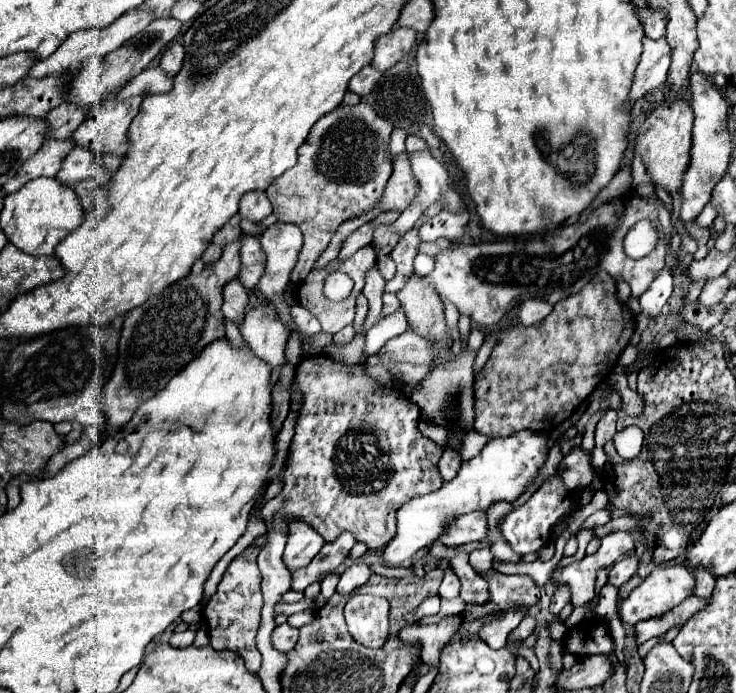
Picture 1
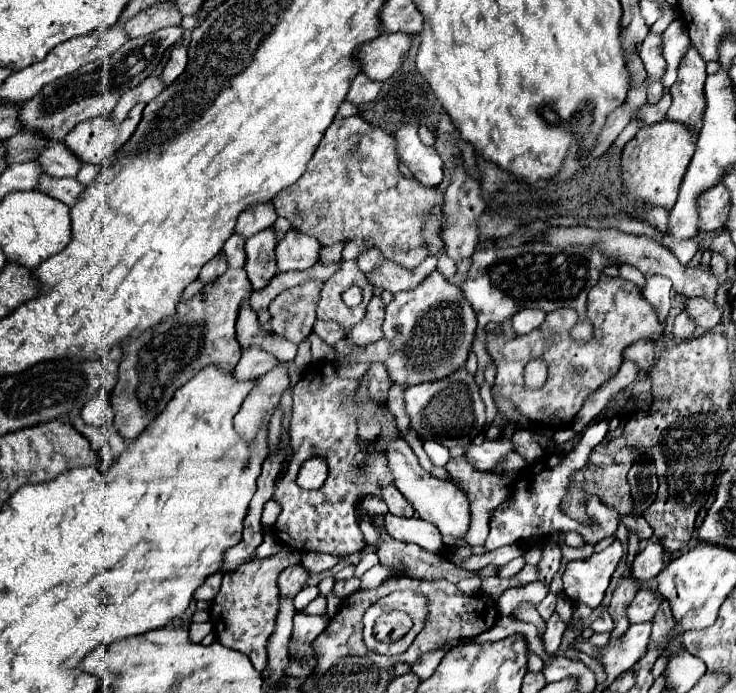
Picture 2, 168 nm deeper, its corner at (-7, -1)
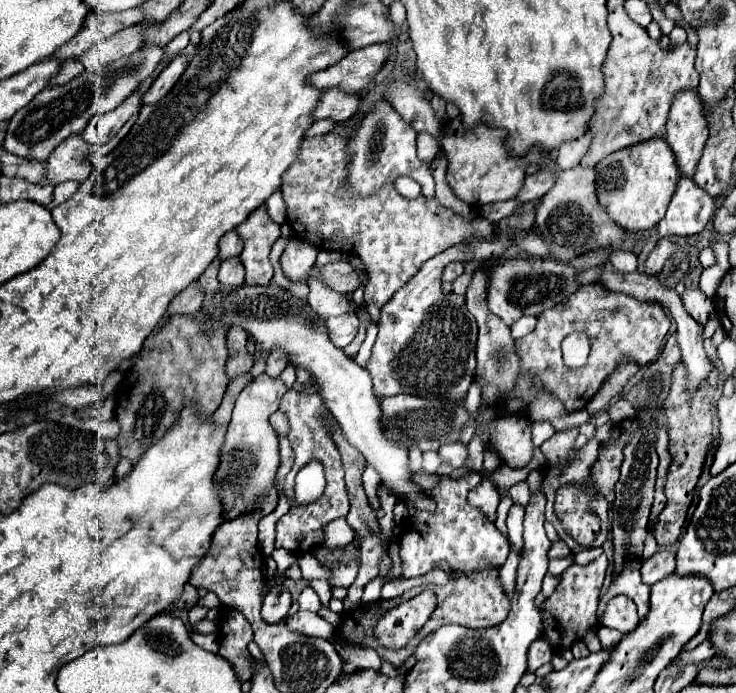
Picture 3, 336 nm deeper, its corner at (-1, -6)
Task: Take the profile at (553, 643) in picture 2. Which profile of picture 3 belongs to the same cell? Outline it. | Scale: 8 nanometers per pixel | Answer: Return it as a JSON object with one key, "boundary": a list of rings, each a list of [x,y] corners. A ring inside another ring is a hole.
{"boundary":[[[538,638],[532,642],[528,650],[528,672],[536,672],[542,664],[550,662],[554,656],[554,650],[550,648],[550,642],[546,638]]]}

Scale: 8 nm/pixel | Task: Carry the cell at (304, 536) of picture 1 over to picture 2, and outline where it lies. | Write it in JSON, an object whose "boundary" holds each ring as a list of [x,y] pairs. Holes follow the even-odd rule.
{"boundary":[[[292,565],[284,569],[278,577],[280,597],[296,597],[300,589],[306,585],[306,581],[308,581],[308,571],[302,565]]]}

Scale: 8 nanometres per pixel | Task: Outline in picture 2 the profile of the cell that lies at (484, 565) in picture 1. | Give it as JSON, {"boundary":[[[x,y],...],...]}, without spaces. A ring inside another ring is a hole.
{"boundary":[[[456,457],[456,459],[450,459],[450,463],[446,465],[446,471],[448,471],[448,477],[450,481],[460,487],[466,495],[468,495],[468,501],[470,501],[470,513],[474,515],[474,519],[470,521],[470,529],[464,537],[466,543],[470,545],[482,545],[488,537],[488,519],[490,519],[490,513],[498,507],[500,501],[504,501],[504,497],[508,497],[508,493],[511,493],[512,481],[515,482],[517,476],[498,476],[489,473],[478,473],[464,457]]]}

